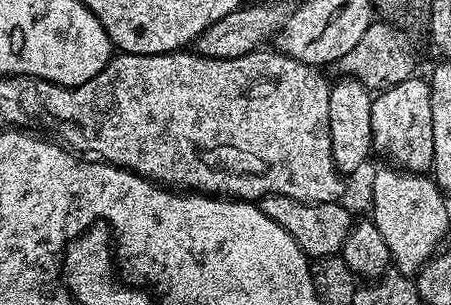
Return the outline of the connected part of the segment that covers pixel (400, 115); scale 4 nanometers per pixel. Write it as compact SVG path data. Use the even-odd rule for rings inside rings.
M410 77L400 84L380 90L371 101L373 141L376 152L384 151L394 166L416 173L432 170L433 157L433 105L431 85L426 78Z

